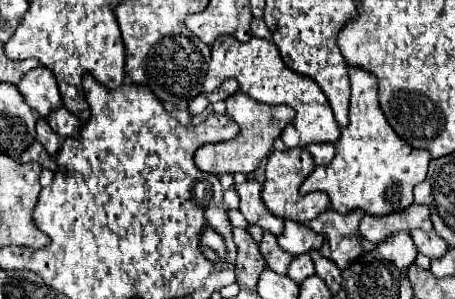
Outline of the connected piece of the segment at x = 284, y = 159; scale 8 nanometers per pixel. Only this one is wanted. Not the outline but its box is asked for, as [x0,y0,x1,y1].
[262,148,330,224]

